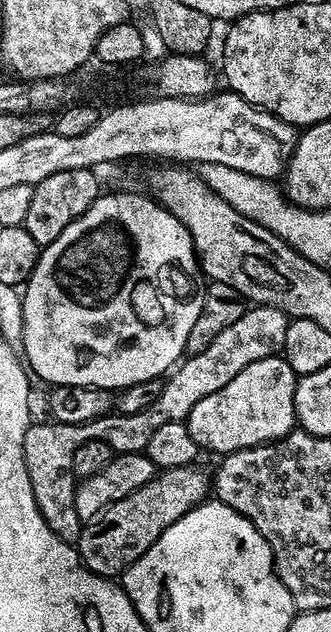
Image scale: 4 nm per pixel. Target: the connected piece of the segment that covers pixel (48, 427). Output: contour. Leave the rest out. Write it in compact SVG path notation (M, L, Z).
M259 305L249 306L246 314L238 317L238 321L230 325L230 329L222 329L222 333L218 333L218 337L214 337L214 341L210 341L210 345L206 345L202 353L188 355L183 360L171 372L154 405L146 405L142 413L129 415L109 413L98 417L92 423L78 425L55 421L33 422L26 433L24 446L26 469L30 473L30 485L36 504L42 517L50 525L50 529L54 529L54 533L58 533L58 537L62 537L64 543L75 544L80 538L82 524L78 517L78 509L74 509L77 480L72 473L74 449L78 449L80 443L101 439L110 444L113 452L116 453L143 452L150 437L154 437L154 432L162 429L162 425L187 420L190 409L194 409L194 405L198 405L202 397L210 393L218 393L218 389L222 389L226 381L238 377L238 373L242 373L246 365L254 361L262 361L262 357L283 352L289 322L289 316L283 315L278 309Z

